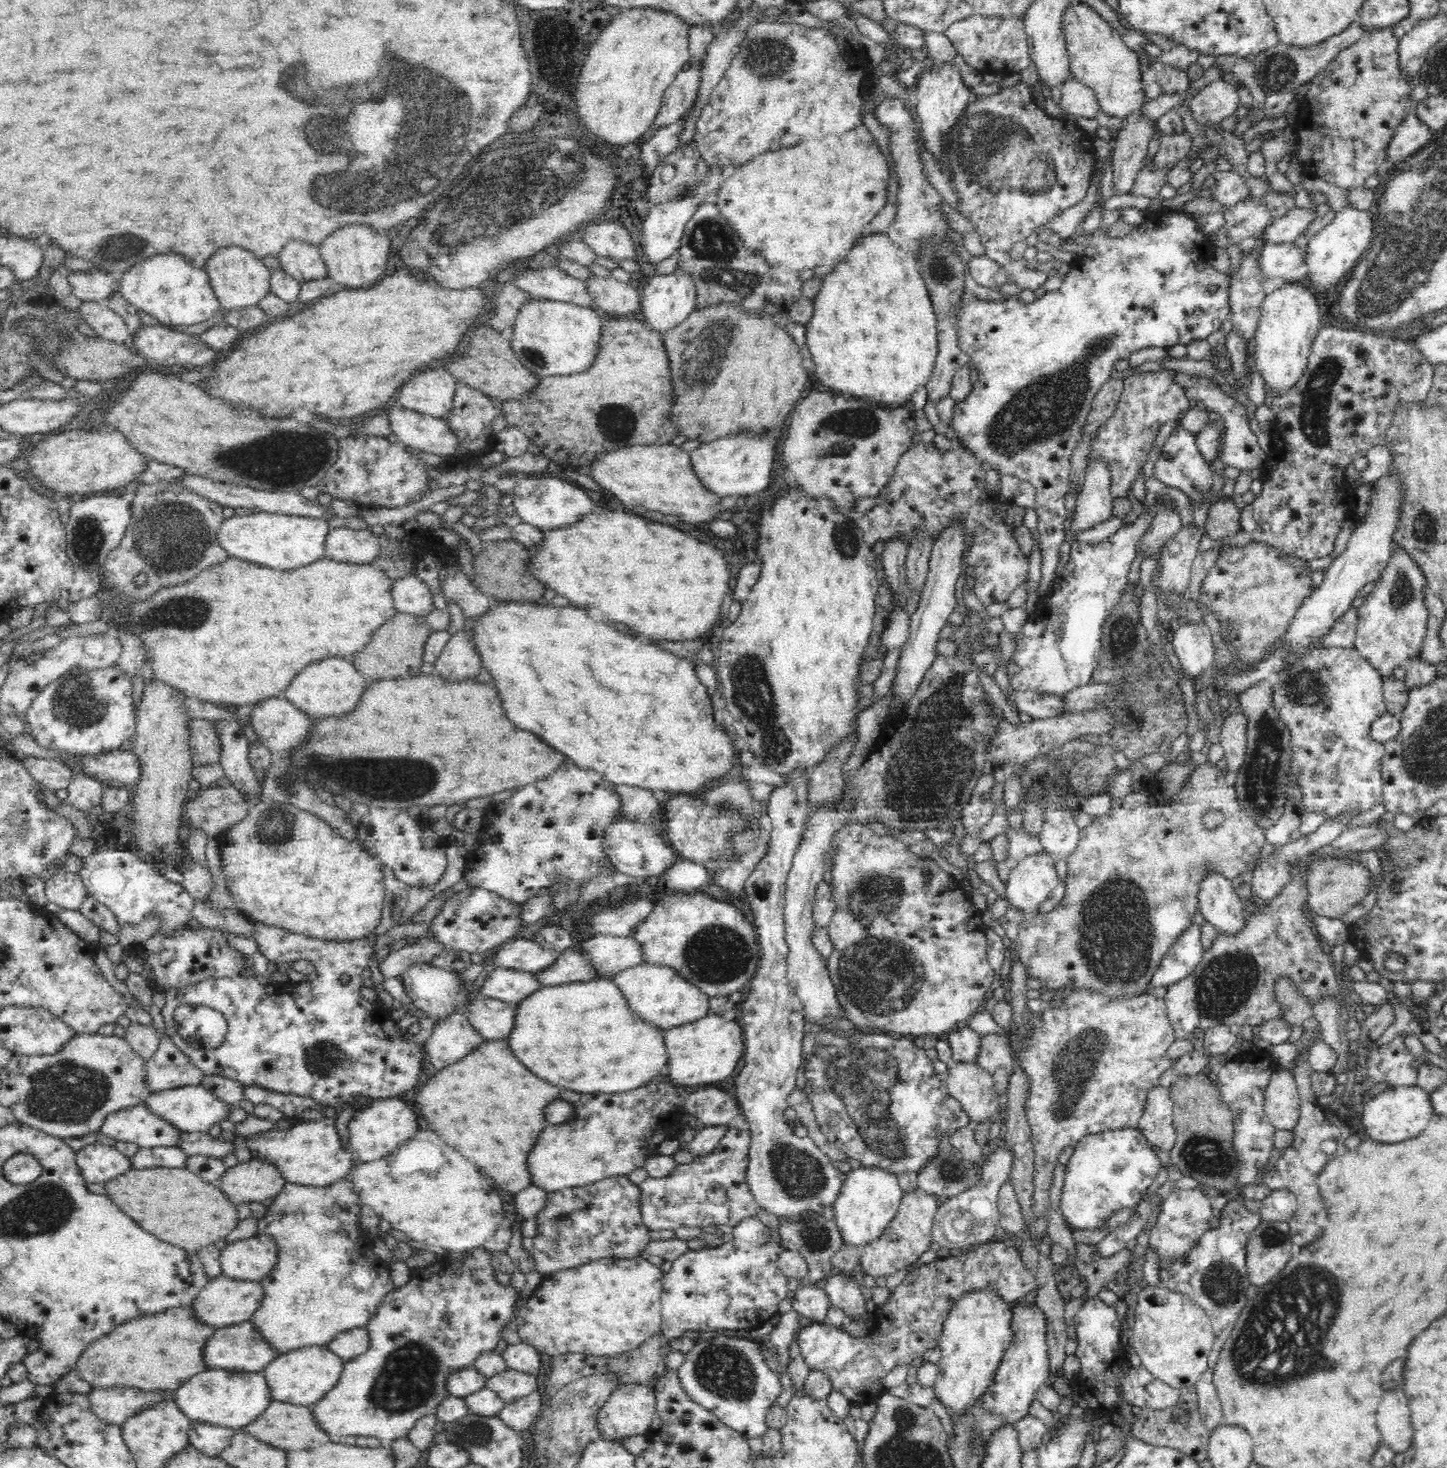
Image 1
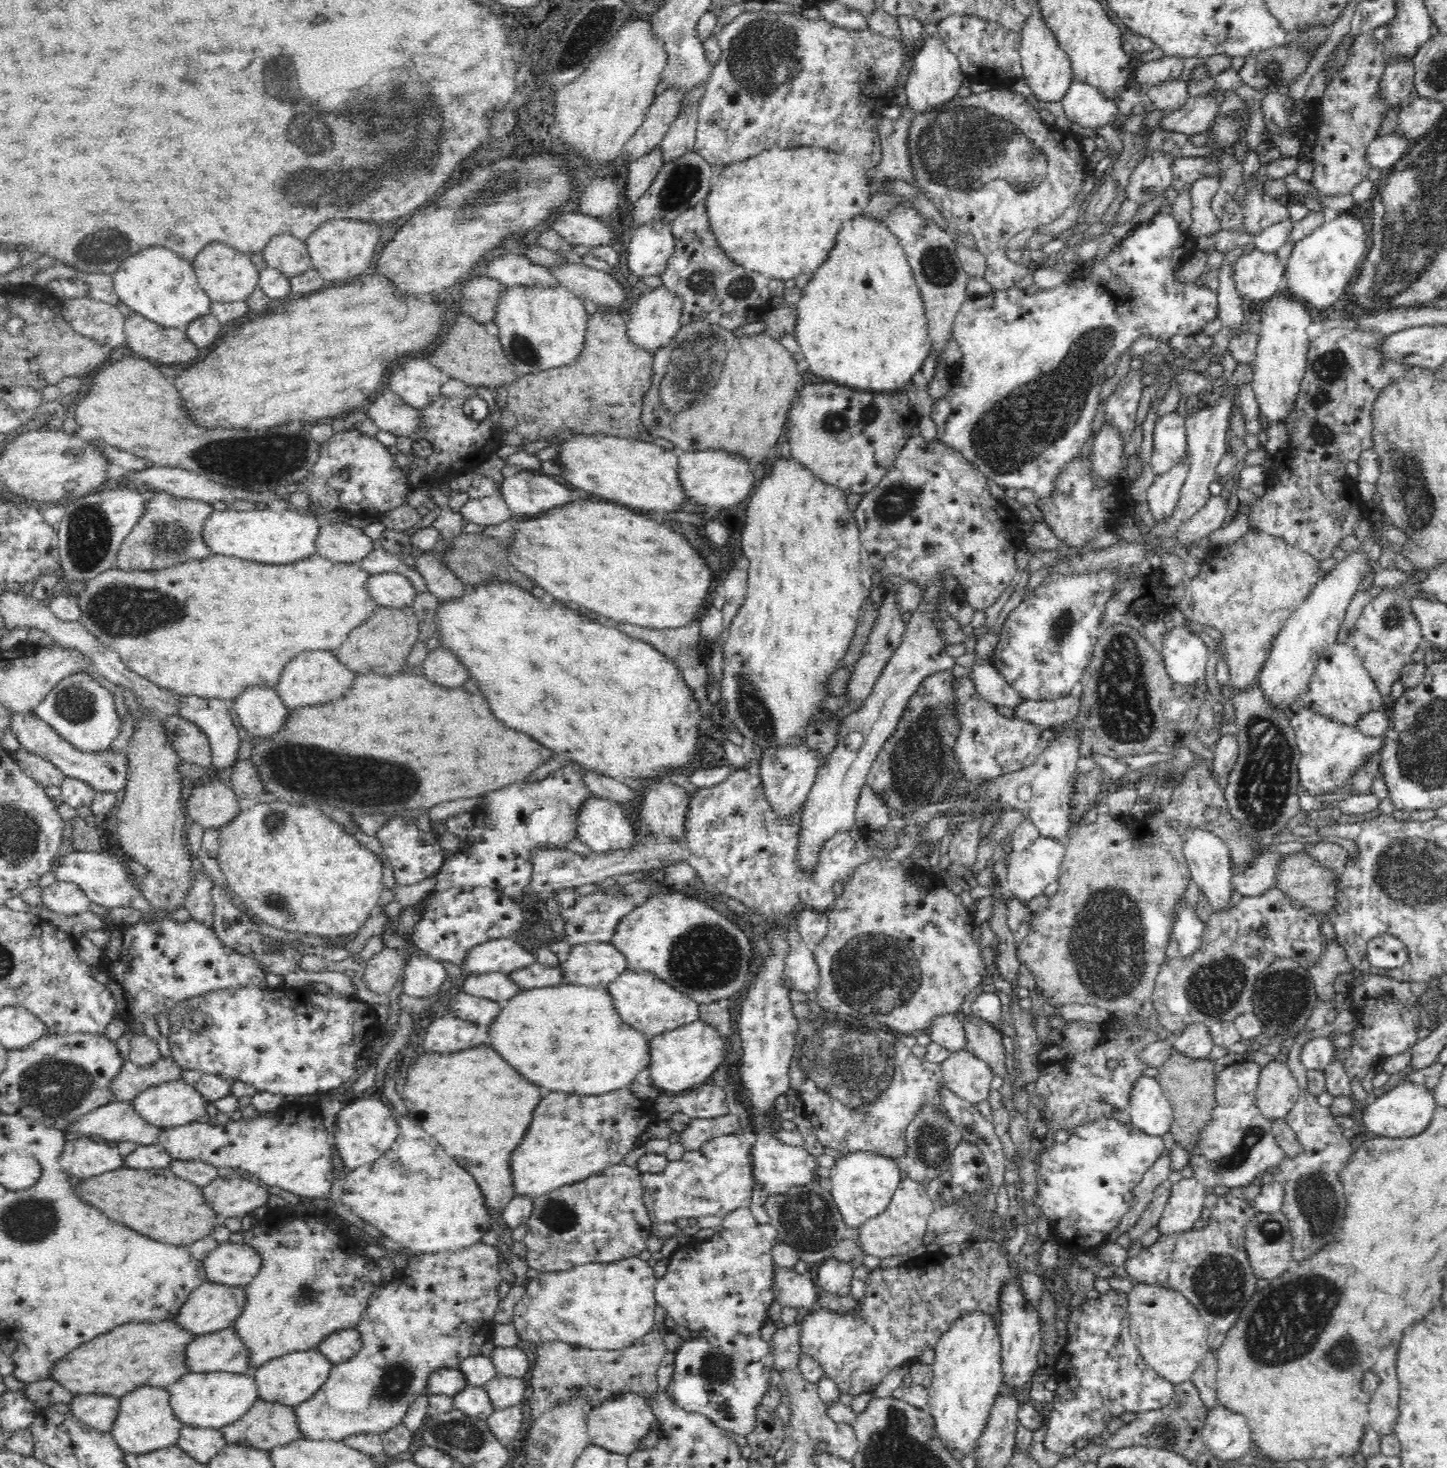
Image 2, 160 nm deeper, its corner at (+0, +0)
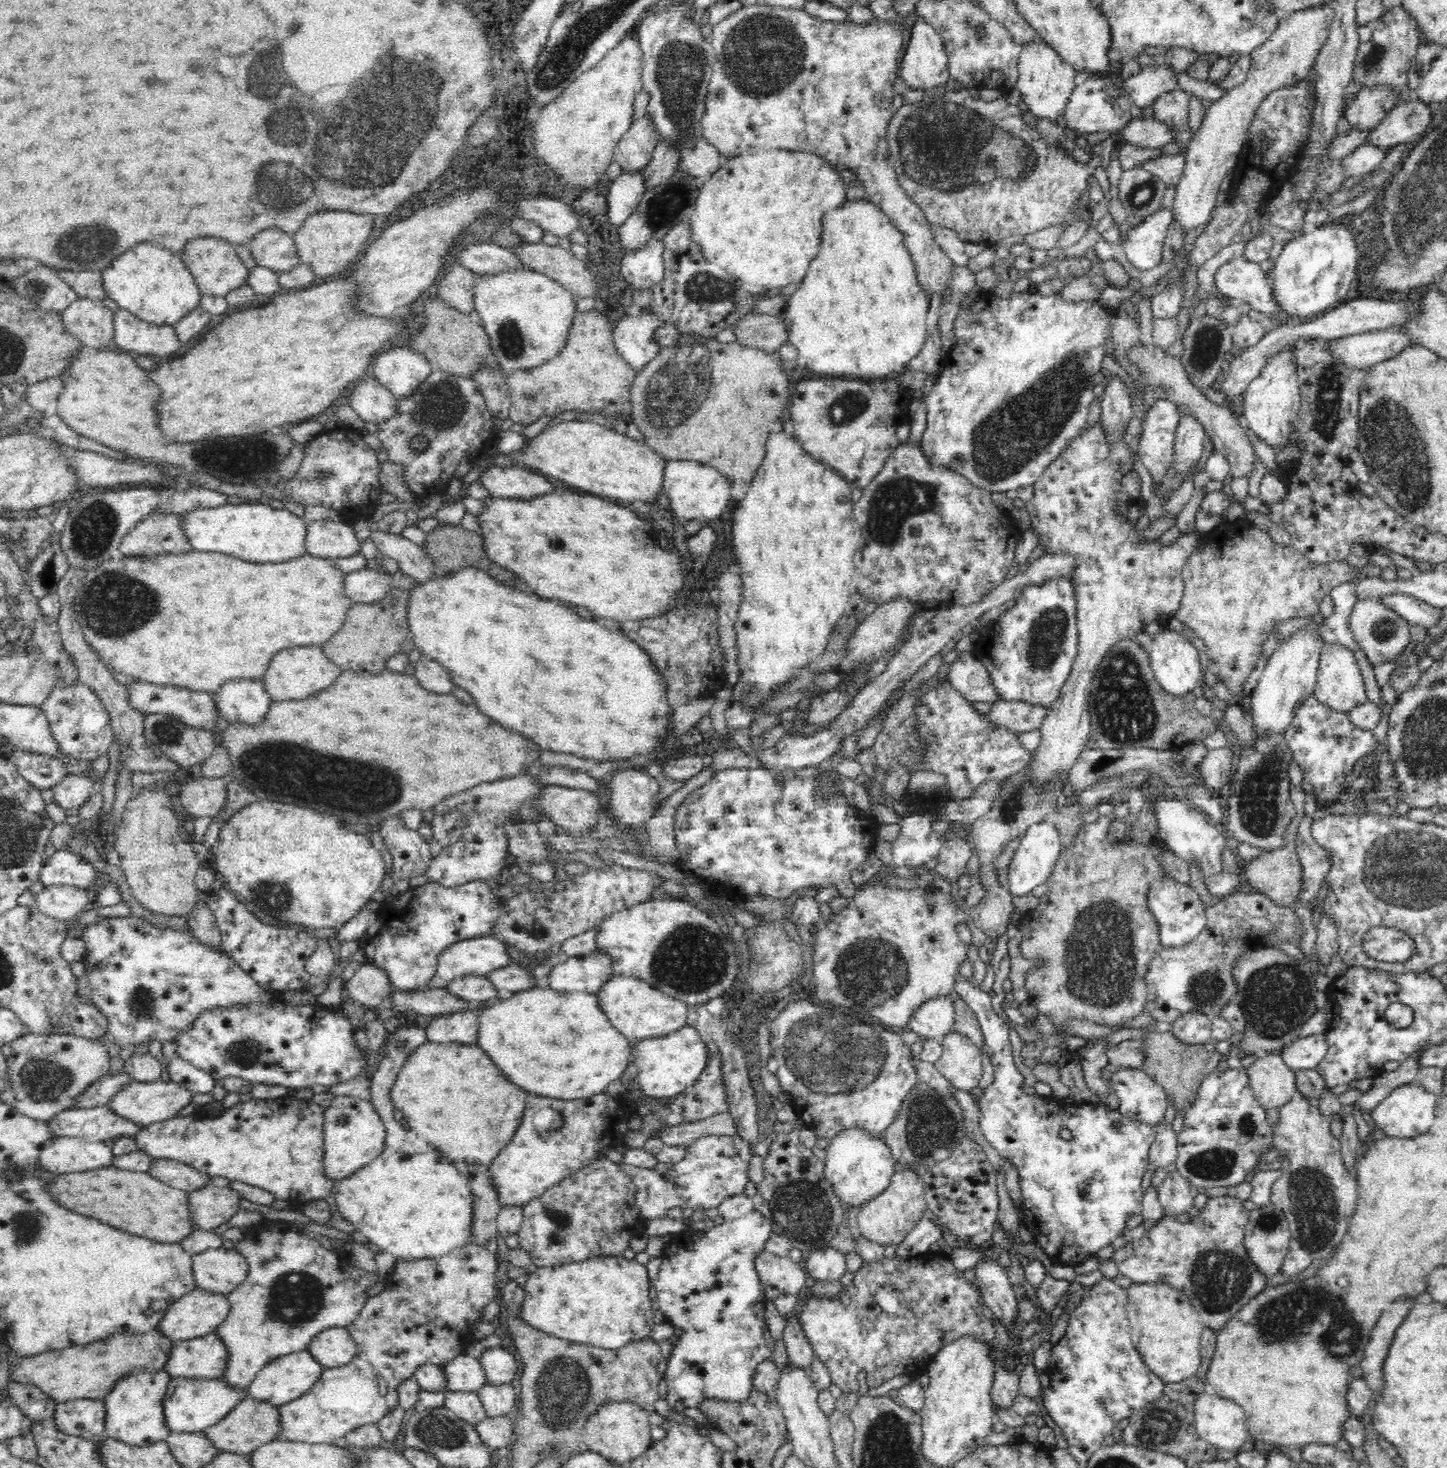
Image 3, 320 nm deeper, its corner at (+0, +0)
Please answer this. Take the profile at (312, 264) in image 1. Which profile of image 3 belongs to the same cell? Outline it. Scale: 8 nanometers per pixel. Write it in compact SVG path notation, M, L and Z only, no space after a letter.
M264 230L249 245L256 265L277 273L290 272L301 263L294 239L283 230Z

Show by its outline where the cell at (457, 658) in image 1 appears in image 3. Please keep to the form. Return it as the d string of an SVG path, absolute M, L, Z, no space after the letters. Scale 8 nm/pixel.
M422 654L414 666L414 676L420 681L420 685L428 690L446 694L446 692L452 692L452 688L456 686L450 670L429 656Z

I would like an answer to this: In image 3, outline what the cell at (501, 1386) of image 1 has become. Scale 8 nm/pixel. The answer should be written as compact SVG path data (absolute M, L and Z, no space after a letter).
M486 1383L478 1390L488 1417L508 1415L516 1406L516 1390L511 1383Z

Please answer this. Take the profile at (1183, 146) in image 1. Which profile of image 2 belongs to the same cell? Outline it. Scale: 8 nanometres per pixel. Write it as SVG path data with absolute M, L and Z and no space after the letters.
M1164 150L1144 157L1130 175L1126 187L1128 199L1142 207L1163 194L1174 178L1174 160L1174 156Z

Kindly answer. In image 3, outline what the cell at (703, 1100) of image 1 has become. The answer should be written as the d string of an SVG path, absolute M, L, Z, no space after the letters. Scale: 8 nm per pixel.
M710 1050L710 1066L704 1069L696 1083L685 1091L684 1120L696 1122L729 1110L722 1078L722 1053Z

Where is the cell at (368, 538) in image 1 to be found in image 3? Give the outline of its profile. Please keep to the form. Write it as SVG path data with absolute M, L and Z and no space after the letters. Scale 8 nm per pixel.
M323 519L308 524L306 538L307 554L332 561L350 558L360 553L362 544L356 538L354 526L348 522Z

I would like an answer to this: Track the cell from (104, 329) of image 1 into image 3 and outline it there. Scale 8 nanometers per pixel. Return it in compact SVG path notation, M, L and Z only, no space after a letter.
M79 298L61 312L61 319L65 328L86 346L105 349L115 340L114 314L114 310L102 304L102 299Z

